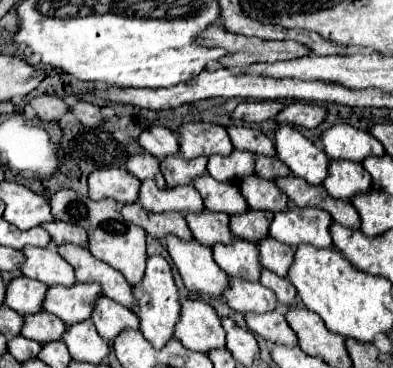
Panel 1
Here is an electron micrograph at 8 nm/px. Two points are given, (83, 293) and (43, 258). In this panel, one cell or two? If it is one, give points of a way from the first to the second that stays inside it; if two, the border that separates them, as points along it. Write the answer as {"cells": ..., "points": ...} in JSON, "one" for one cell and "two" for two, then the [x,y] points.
{"cells":"two","points":[[49,287],[55,286],[56,284],[65,287],[72,287],[72,284],[75,284],[77,281]]}

